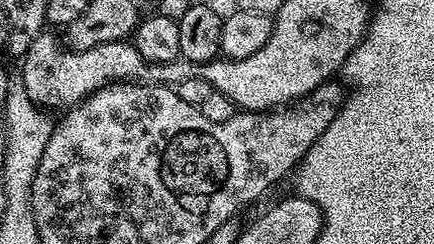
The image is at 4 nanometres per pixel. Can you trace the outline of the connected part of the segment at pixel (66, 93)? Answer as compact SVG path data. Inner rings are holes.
M43 32L32 40L26 53L21 55L22 78L20 84L28 92L28 96L39 108L51 106L57 112L65 111L71 106L77 106L89 94L94 94L100 88L112 82L136 82L143 84L177 84L185 78L193 78L196 66L193 62L179 60L163 66L151 66L136 52L129 41L105 42L96 48L87 50L72 50L60 41L54 32Z

